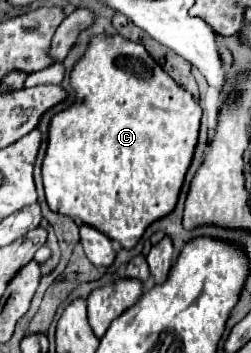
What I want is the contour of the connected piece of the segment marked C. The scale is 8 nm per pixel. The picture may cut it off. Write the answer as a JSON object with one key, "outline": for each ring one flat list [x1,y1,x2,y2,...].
{"outline":[[93,35,91,43,85,51,85,55,73,65,71,77,69,77,71,87,75,89,76,103,63,109,61,113,55,113,51,117,49,123,49,141,47,141,47,151,45,151,45,159,43,159,43,167,41,167,41,177,43,177,43,185,45,185,45,197,49,203,49,209,75,217,79,219,79,223,91,223,95,229,99,229,101,233,105,233,107,237,115,239,121,247,131,249,139,237,143,235,145,227,149,223,153,223,155,219,167,215,173,211,175,203,177,203,177,195,185,177,185,171,191,163,191,155,193,155,193,147,197,143,197,133,199,133,199,119,201,119,201,107,199,103,187,93,183,91,153,59,151,55,145,51,145,47,141,43,133,43,129,39,125,39,123,35]]}

